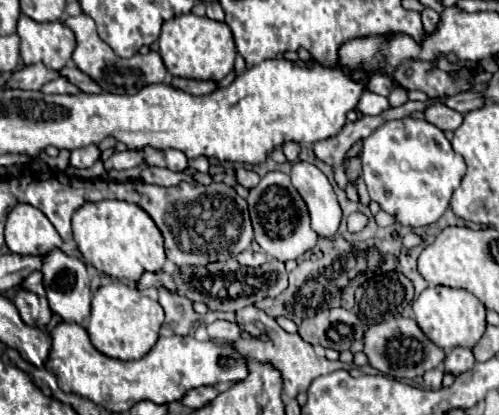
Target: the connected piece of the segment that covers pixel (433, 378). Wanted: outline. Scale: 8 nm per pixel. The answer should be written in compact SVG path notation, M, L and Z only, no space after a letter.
M440 365L440 367L424 373L424 381L432 389L440 389L442 387L442 377L444 377L444 365Z

